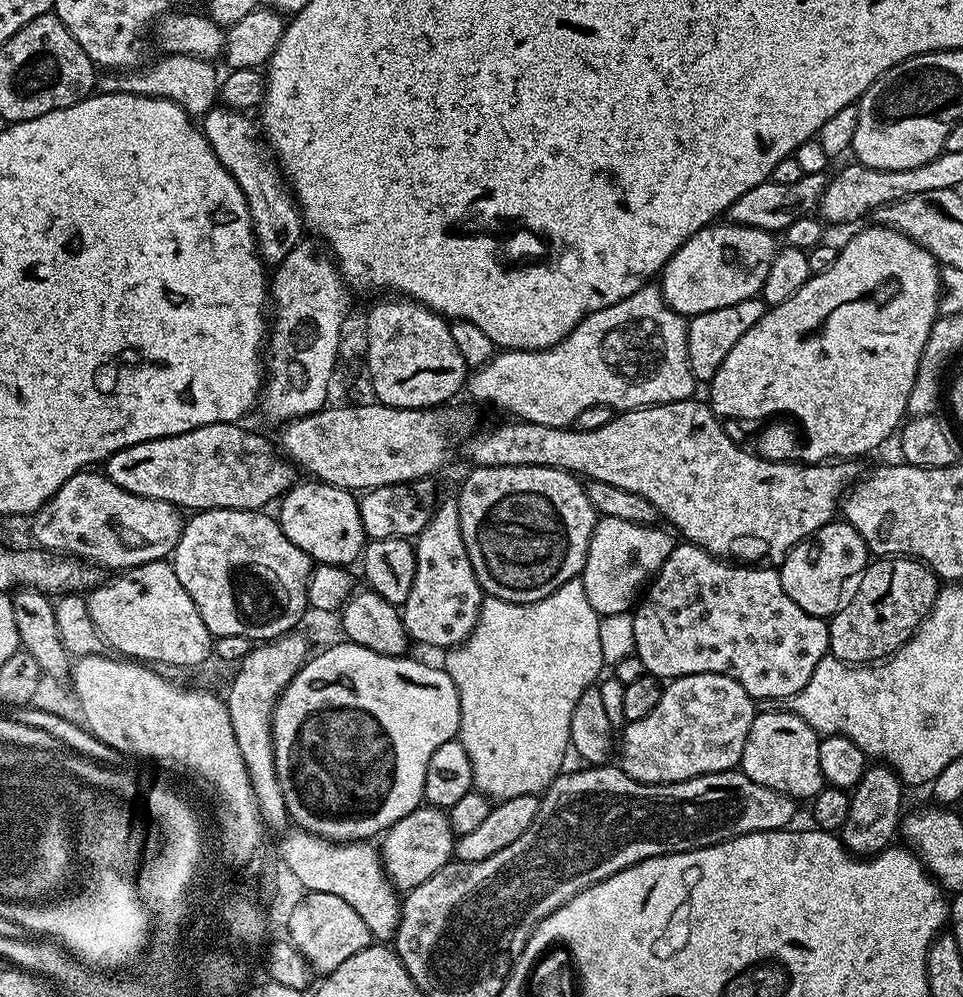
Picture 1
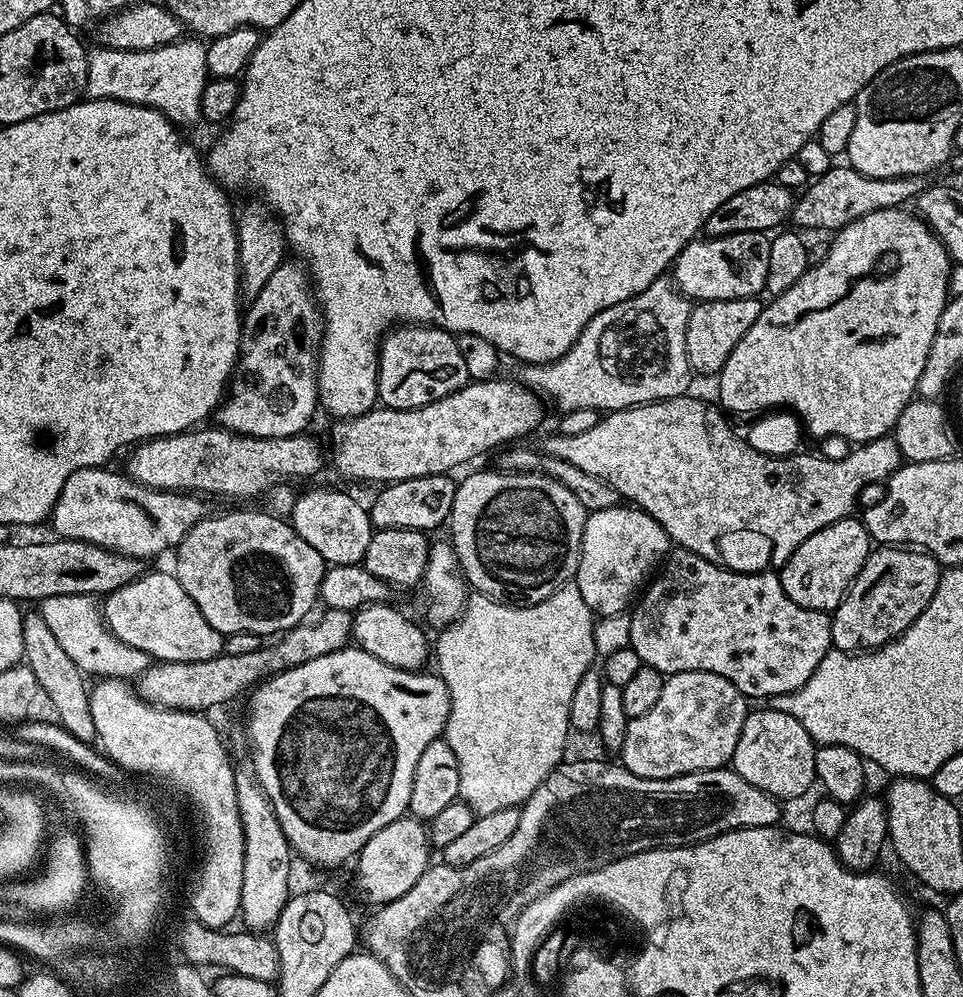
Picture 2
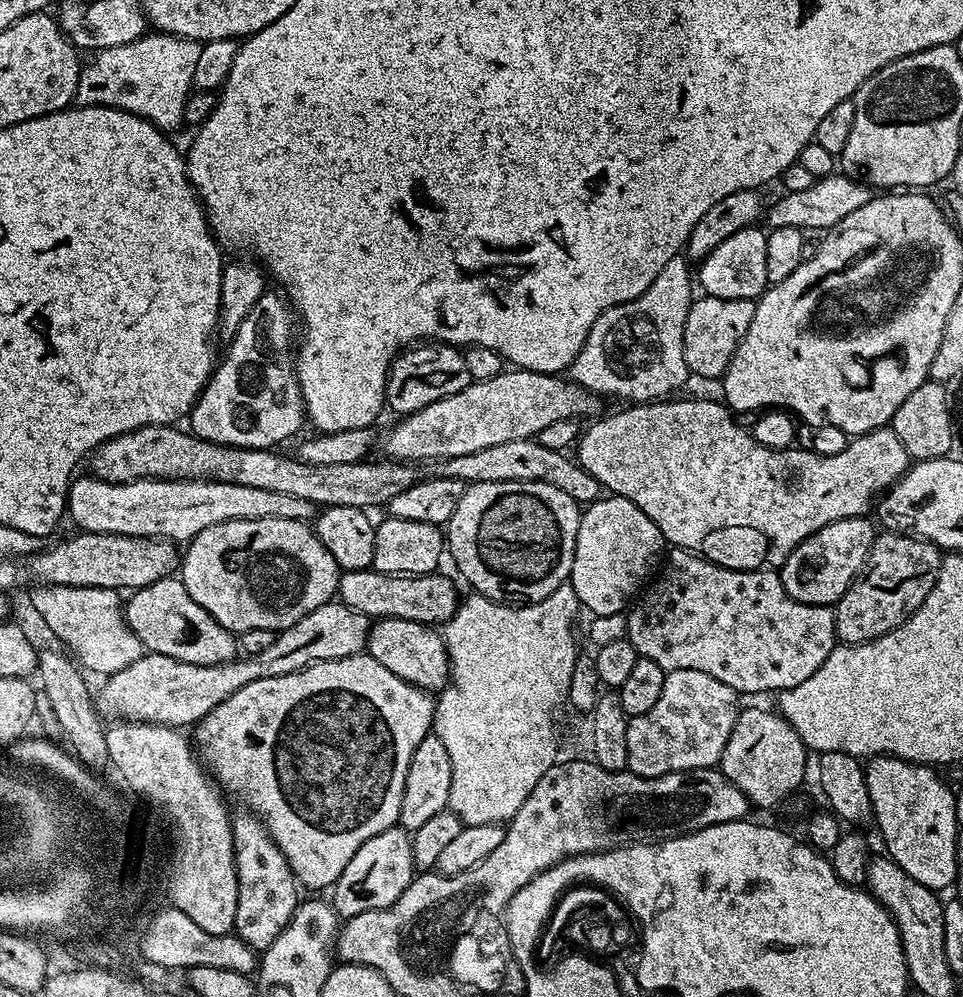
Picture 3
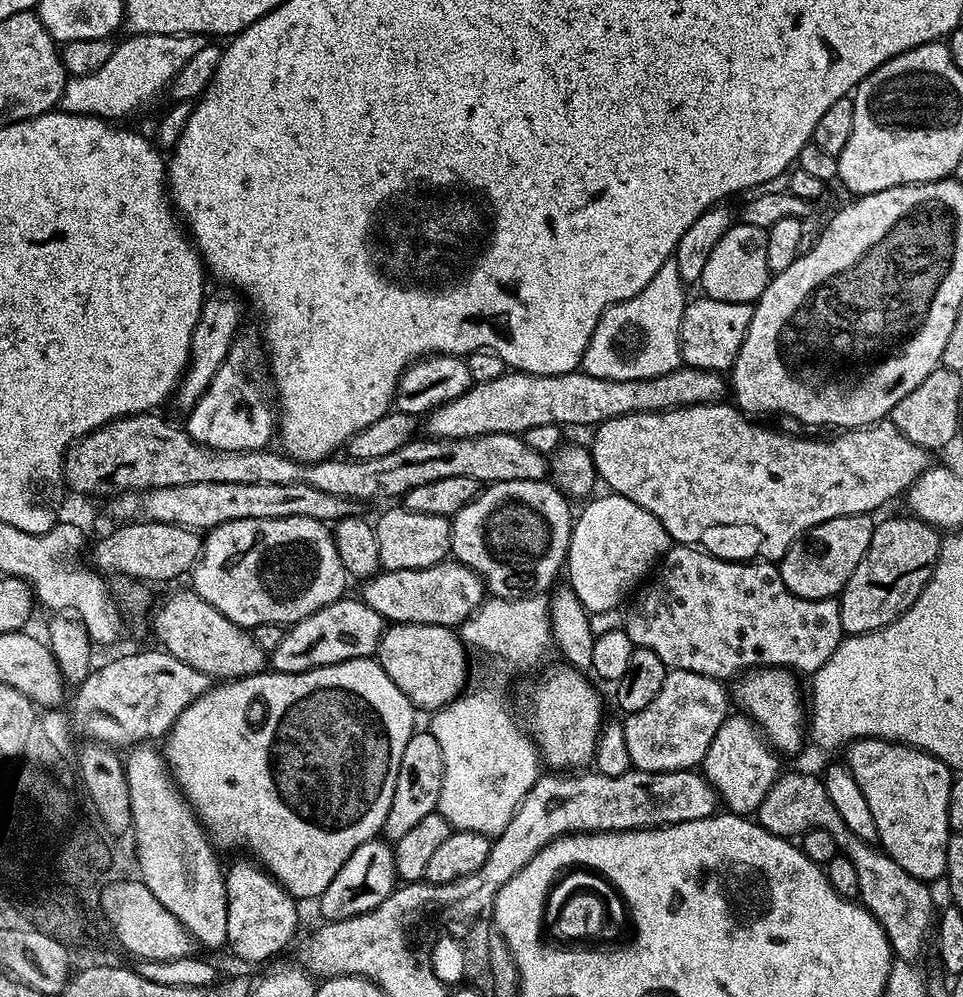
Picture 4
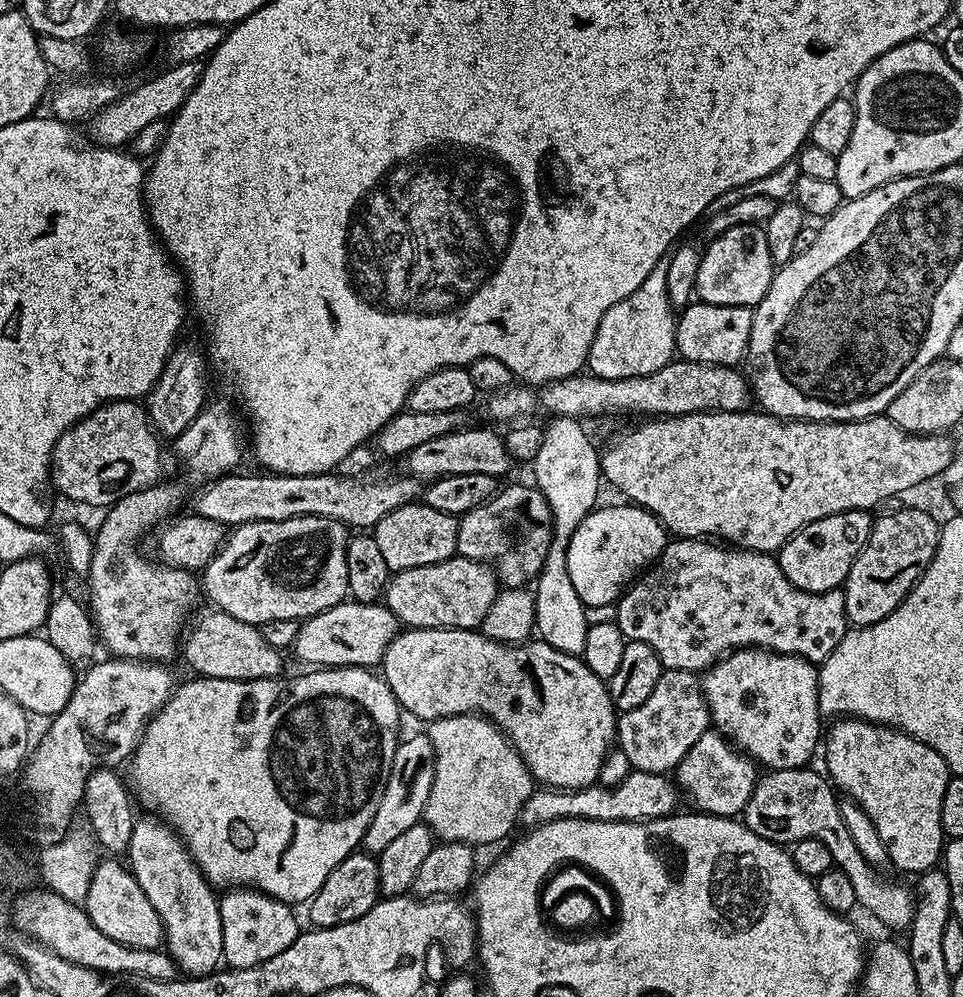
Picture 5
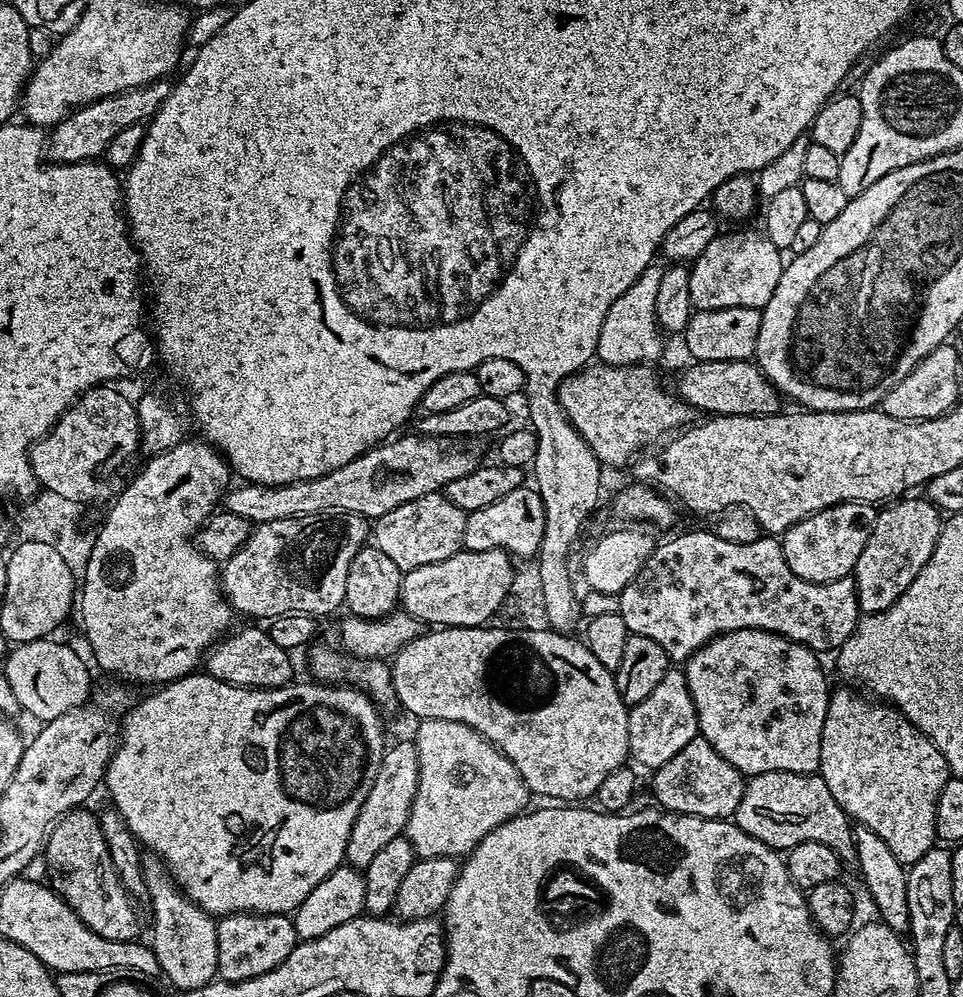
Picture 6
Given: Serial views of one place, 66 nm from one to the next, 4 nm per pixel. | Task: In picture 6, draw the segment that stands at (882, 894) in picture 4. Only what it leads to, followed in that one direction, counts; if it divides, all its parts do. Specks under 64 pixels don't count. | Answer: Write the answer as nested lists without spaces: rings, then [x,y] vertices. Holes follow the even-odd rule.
[[[767,772],[757,776],[747,777],[742,802],[738,802],[738,810],[734,823],[750,838],[758,838],[766,846],[777,850],[787,850],[802,842],[822,842],[822,846],[830,846],[840,855],[841,861],[852,862],[856,858],[856,842],[854,839],[854,824],[848,815],[834,802],[834,794],[830,794],[830,786],[818,774],[803,776],[789,772]]]

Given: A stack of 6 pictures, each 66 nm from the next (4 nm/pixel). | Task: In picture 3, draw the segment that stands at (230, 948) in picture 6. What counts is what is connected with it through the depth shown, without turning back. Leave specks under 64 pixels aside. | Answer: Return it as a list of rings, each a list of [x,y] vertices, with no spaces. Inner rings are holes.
[[[251,810],[233,811],[232,845],[236,855],[236,877],[238,878],[238,908],[236,910],[235,935],[257,950],[271,946],[274,938],[286,930],[290,918],[301,903],[301,889],[290,870],[282,850],[268,837],[264,821]]]

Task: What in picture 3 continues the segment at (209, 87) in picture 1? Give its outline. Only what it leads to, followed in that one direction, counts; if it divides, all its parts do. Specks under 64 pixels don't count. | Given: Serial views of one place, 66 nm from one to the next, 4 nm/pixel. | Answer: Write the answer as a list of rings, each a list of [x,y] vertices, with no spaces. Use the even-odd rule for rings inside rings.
[[[153,31],[151,34],[139,36],[134,42],[126,42],[126,46],[99,49],[93,55],[96,57],[89,64],[87,61],[80,69],[75,103],[82,108],[117,108],[123,112],[133,112],[143,120],[149,120],[161,132],[172,134],[172,131],[178,126],[181,127],[184,121],[184,108],[193,91],[194,66],[198,66],[201,47],[199,40]]]

